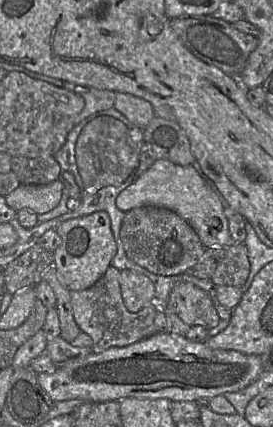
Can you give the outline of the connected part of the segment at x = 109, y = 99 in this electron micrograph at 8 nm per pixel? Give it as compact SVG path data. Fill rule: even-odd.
M64 82L65 88L84 99L84 107L74 120L78 125L87 117L114 107L116 94L111 90L102 90L90 86L76 85L71 82Z

